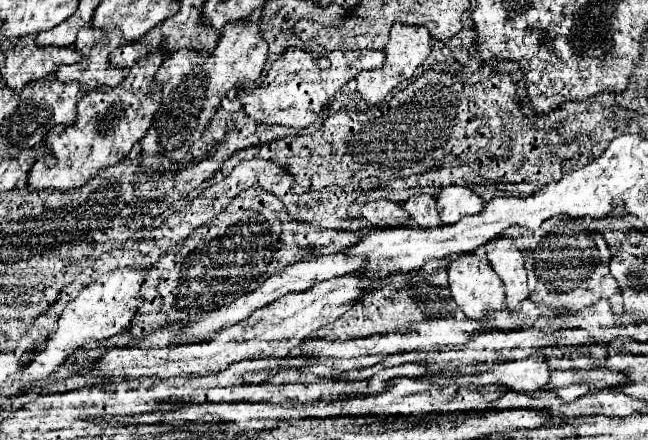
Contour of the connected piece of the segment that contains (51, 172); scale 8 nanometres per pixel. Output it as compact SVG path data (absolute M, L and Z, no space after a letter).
M157 51L141 61L137 61L129 75L117 87L97 87L81 97L77 103L77 121L73 125L53 127L43 137L45 151L57 157L55 167L47 167L37 161L29 171L27 187L31 191L69 191L83 187L99 171L123 161L135 143L147 133L155 111L159 109L159 87L153 77L161 67L163 53Z

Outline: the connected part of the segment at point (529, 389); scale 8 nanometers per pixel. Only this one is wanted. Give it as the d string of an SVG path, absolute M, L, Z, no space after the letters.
M529 357L529 359L533 359L533 361L505 363L509 373L507 375L503 373L501 381L515 391L523 391L523 393L533 395L537 389L541 389L549 381L549 369L547 369L547 361L537 359L537 357Z

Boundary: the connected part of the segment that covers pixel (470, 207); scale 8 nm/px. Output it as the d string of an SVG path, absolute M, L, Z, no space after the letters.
M451 185L443 187L437 195L437 211L443 225L453 225L465 215L475 215L485 207L485 203L467 187Z

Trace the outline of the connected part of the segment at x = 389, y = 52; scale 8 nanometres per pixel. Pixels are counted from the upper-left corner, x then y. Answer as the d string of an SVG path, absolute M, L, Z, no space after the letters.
M395 23L391 29L391 39L385 47L387 59L385 59L383 67L379 71L359 73L353 79L357 85L357 93L361 93L361 97L365 97L365 101L369 101L369 105L385 105L387 107L387 99L391 95L393 85L399 85L399 81L411 79L413 73L419 69L419 65L425 63L429 53L431 53L431 37L425 27L409 27L409 25Z

